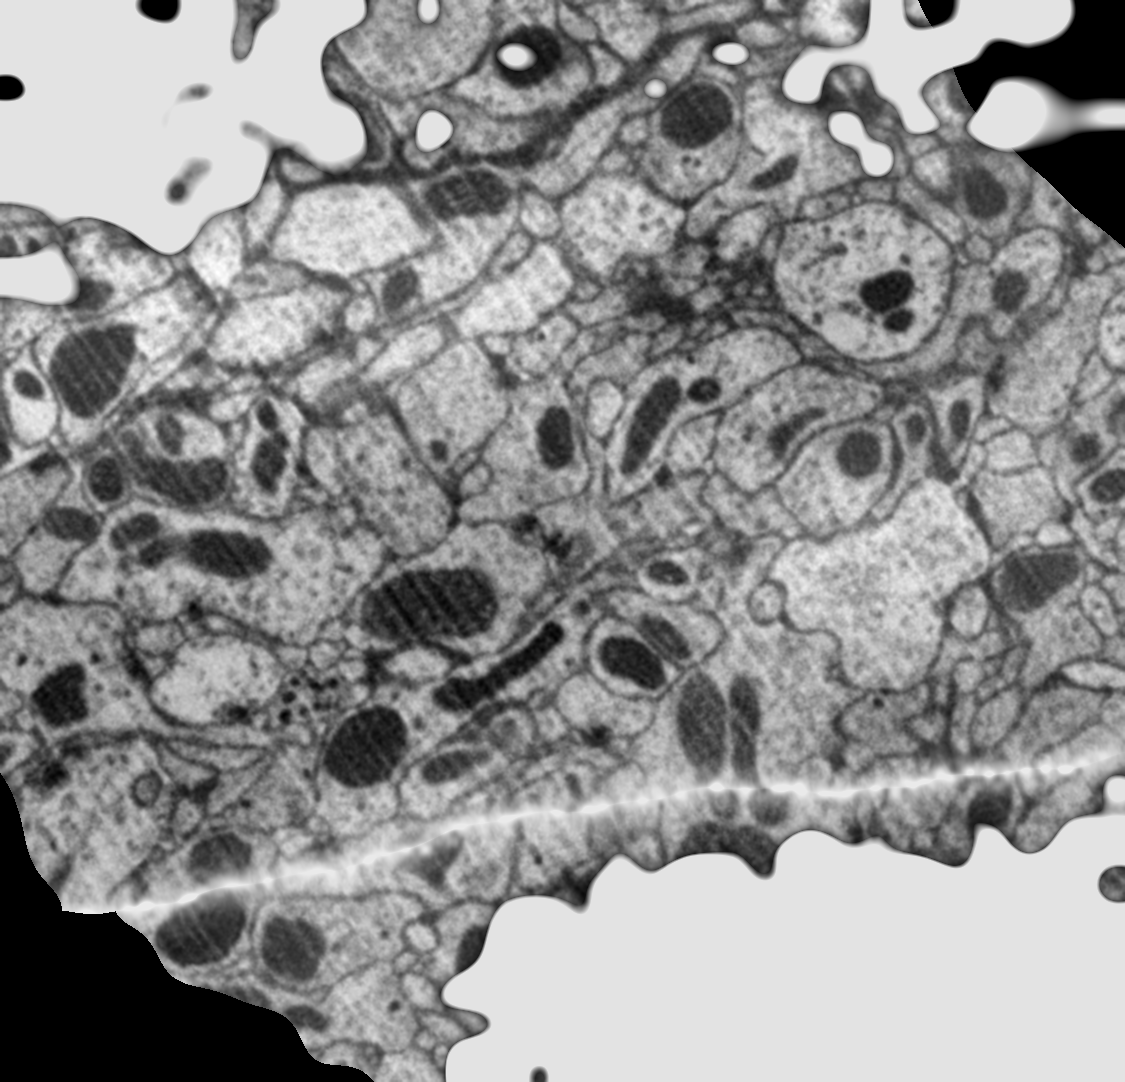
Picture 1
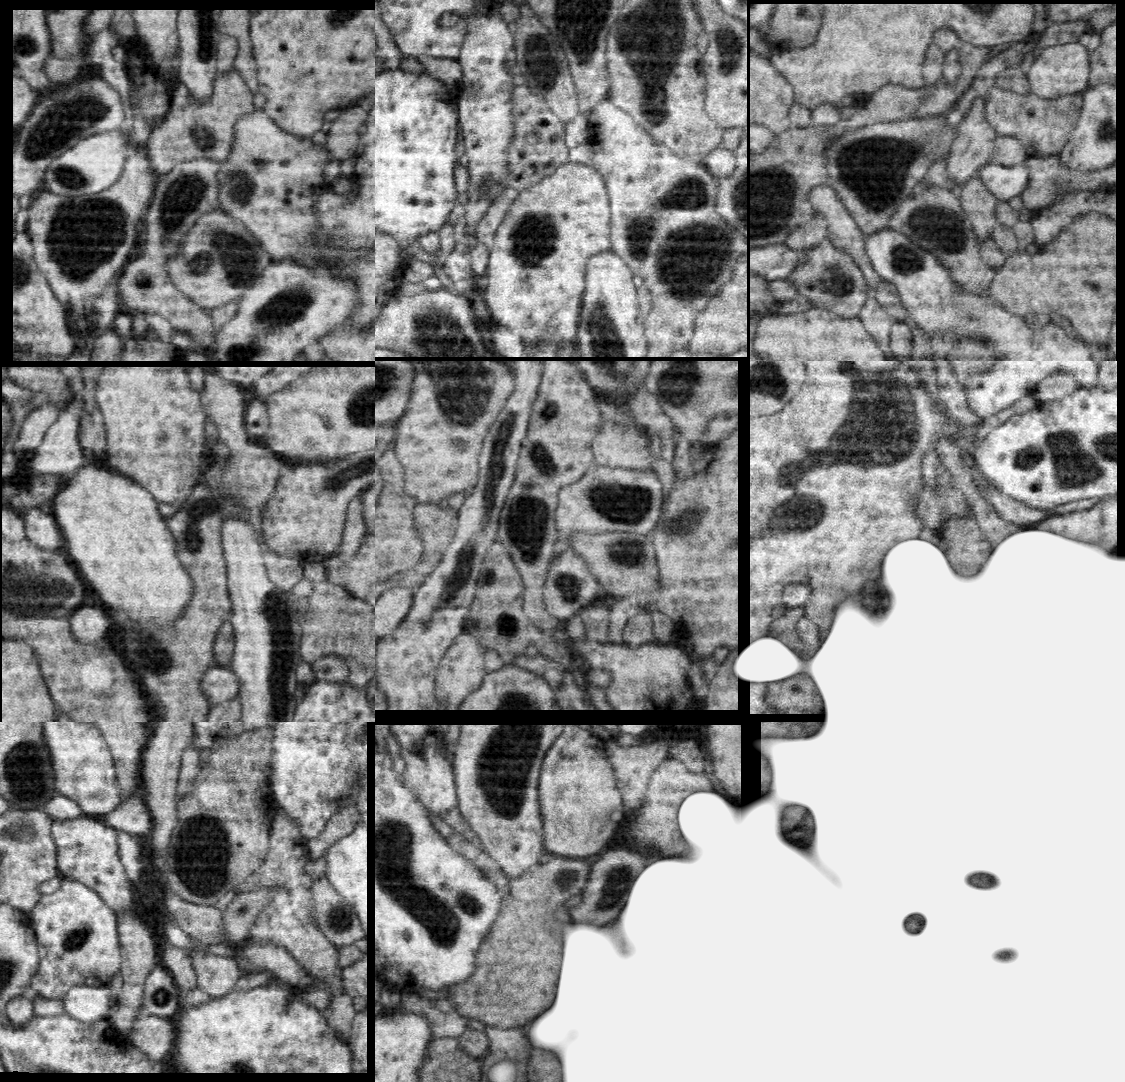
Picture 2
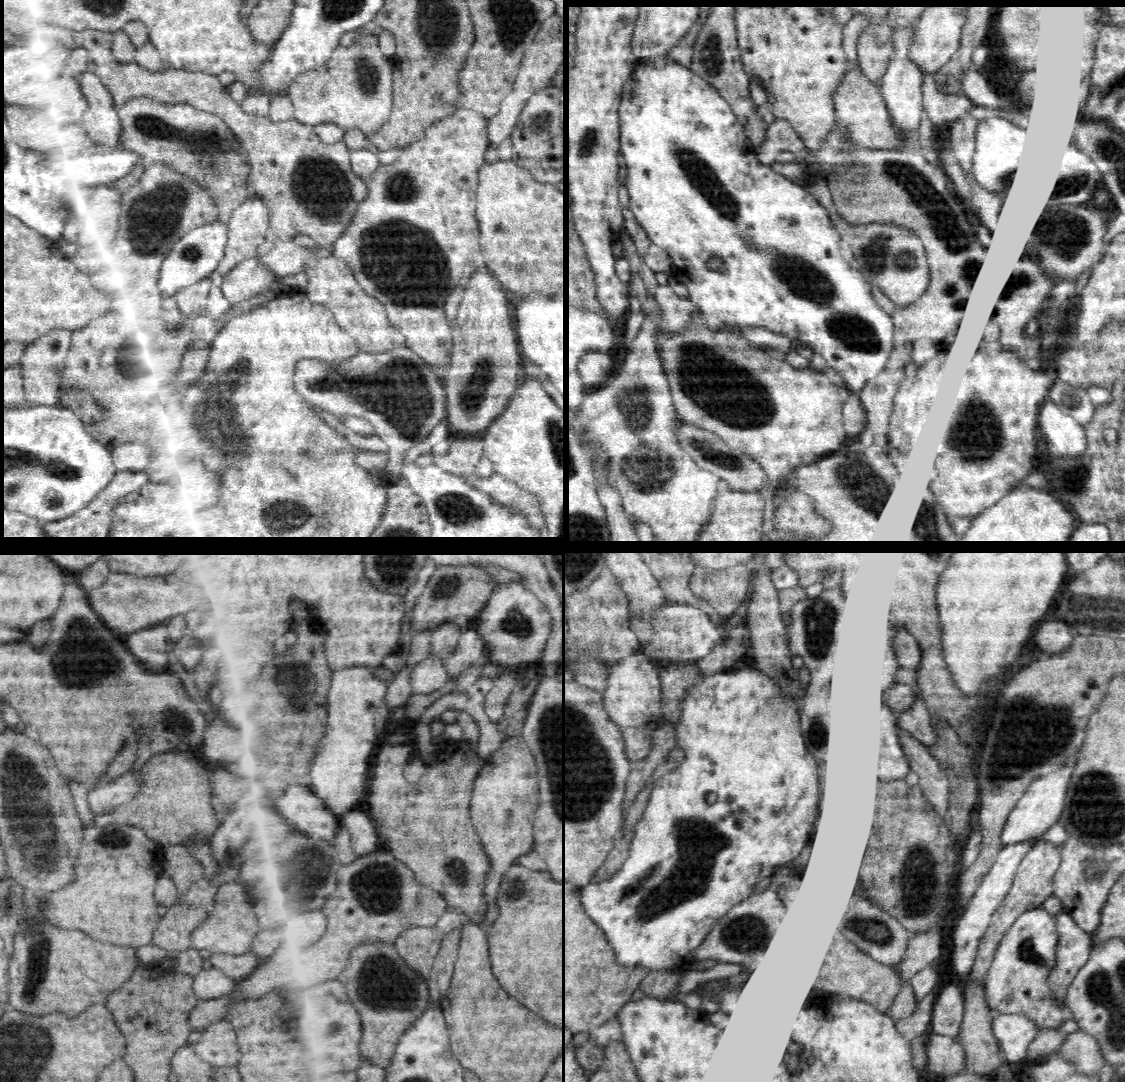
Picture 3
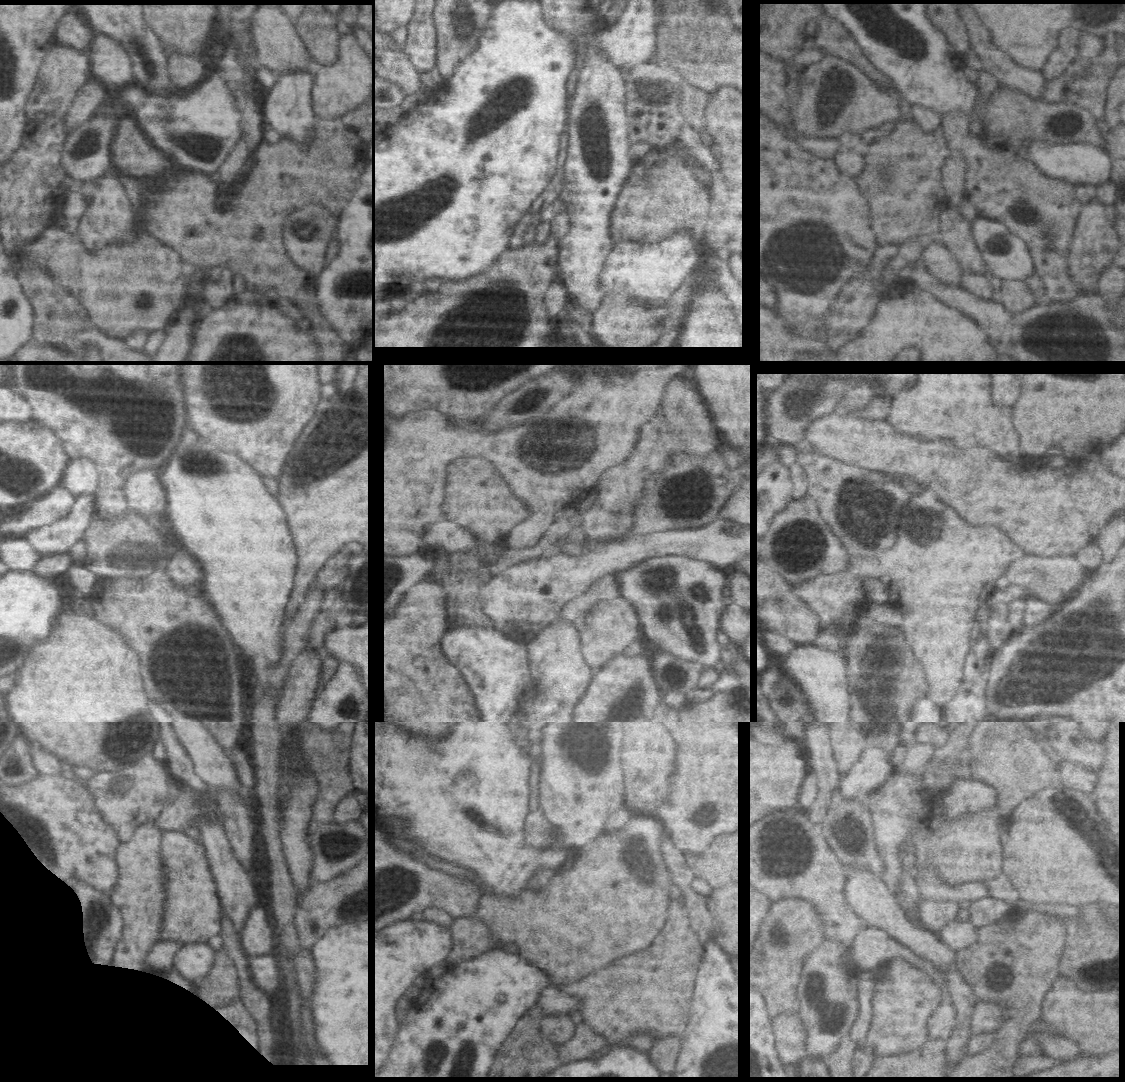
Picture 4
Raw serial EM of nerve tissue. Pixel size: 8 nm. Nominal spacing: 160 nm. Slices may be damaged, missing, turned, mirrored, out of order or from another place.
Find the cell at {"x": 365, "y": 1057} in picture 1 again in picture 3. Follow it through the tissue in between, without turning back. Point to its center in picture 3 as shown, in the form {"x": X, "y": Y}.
{"x": 271, "y": 18}

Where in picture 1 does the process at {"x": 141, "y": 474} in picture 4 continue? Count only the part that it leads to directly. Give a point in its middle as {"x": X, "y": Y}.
{"x": 290, "y": 168}

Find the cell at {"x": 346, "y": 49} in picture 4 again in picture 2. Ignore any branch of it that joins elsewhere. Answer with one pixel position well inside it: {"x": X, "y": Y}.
{"x": 201, "y": 130}

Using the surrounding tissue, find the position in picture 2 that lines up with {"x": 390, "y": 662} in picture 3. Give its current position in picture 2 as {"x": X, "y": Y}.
{"x": 697, "y": 638}

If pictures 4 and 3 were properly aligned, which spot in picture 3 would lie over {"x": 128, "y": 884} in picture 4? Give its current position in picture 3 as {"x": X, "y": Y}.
{"x": 1061, "y": 961}

